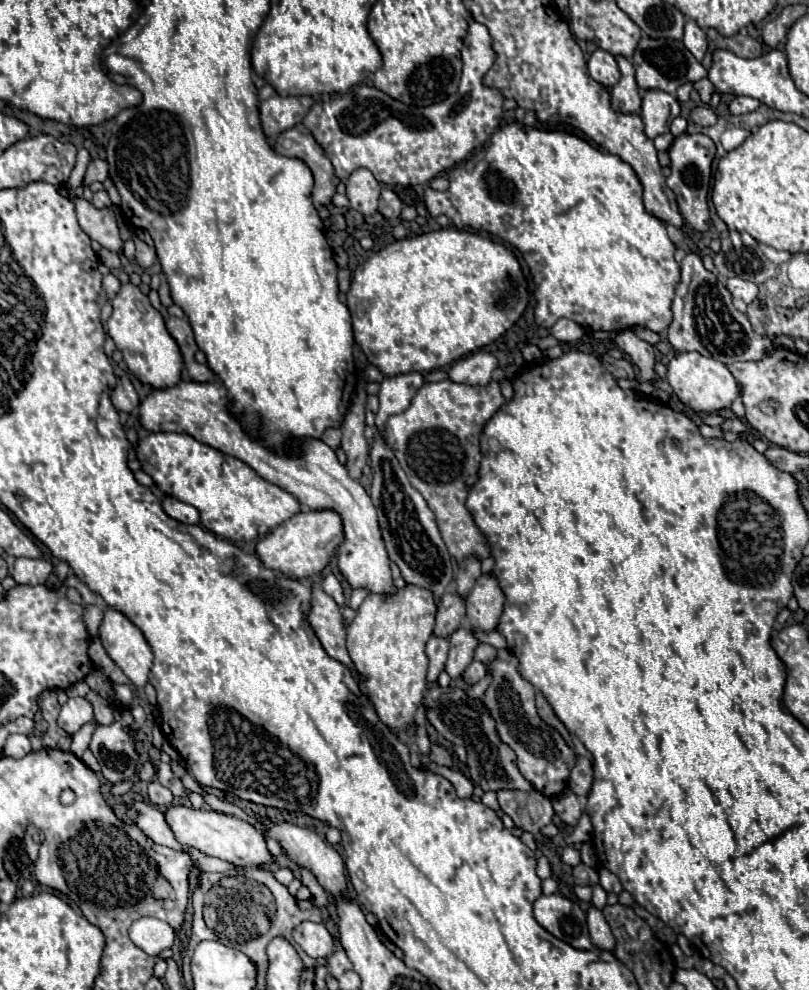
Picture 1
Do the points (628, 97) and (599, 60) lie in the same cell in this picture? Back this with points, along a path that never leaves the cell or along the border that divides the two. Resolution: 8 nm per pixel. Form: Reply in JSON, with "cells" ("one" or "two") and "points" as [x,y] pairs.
{"cells":"two","points":[[610,90],[612,87],[615,87],[620,82],[621,79],[621,73],[615,56]]}

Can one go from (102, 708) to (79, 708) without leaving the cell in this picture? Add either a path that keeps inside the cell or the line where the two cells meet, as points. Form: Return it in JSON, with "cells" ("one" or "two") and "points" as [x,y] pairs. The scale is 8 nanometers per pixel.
{"cells":"two","points":[[86,698],[90,702],[90,705],[92,705],[93,707],[93,712],[95,713],[95,720]]}

